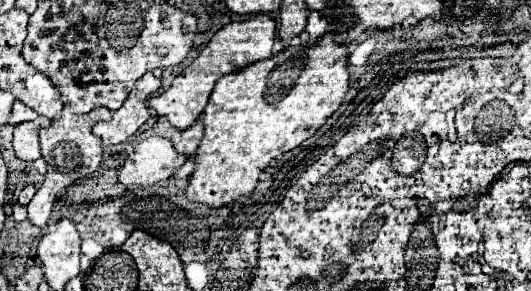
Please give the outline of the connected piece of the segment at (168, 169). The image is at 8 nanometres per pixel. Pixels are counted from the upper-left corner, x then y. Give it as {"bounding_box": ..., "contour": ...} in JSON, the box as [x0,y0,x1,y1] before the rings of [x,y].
{"bounding_box":[119,136,187,186],"contour":[[[161,136],[145,138],[125,158],[119,170],[119,182],[127,186],[155,184],[159,180],[171,178],[173,172],[183,166],[185,160],[187,158],[173,148],[171,140]]]}

